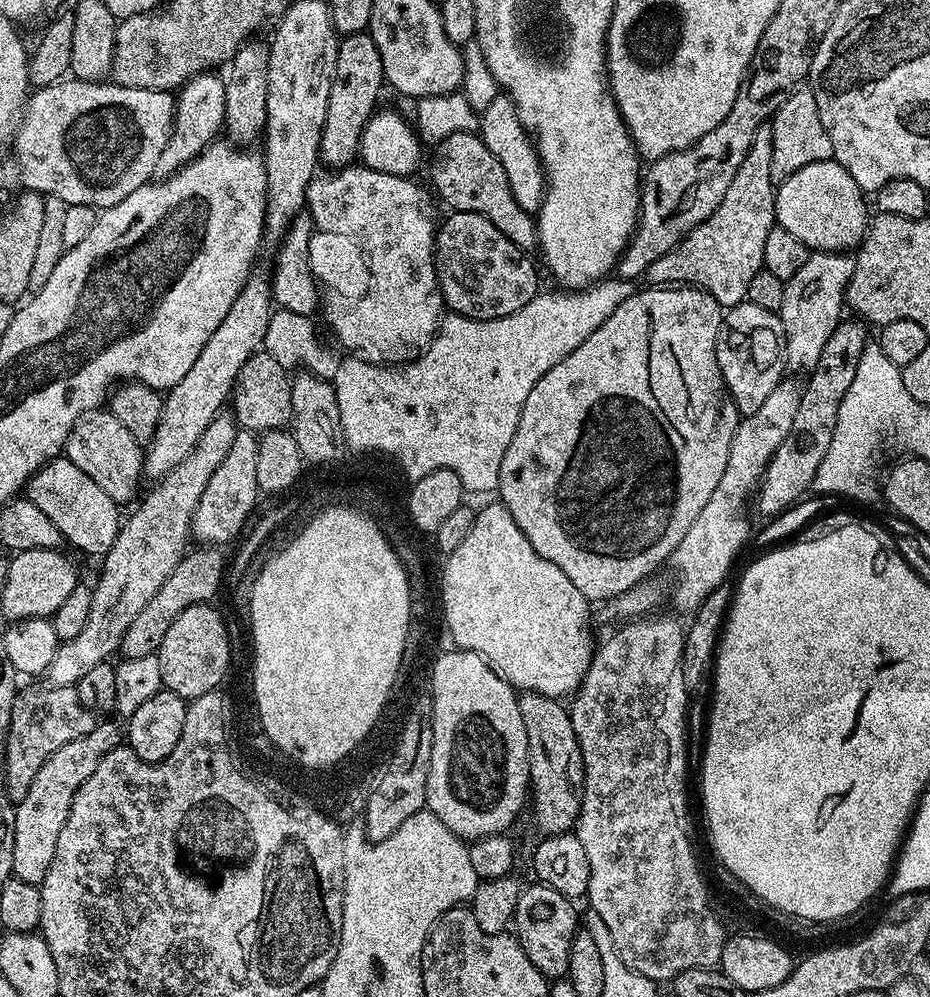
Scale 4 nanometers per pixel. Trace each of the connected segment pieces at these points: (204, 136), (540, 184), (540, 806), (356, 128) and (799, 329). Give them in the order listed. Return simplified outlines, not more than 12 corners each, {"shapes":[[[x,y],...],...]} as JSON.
{"shapes":[[[181,84],[156,176],[173,176],[224,132],[226,86]],[[514,102],[479,113],[478,135],[502,162],[522,210],[539,213],[544,167]],[[520,692],[530,812],[544,836],[572,832],[584,763],[572,713]],[[367,32],[343,37],[320,159],[357,159],[362,130],[385,88]],[[809,251],[778,311],[787,367],[812,371],[846,312],[855,255]]]}

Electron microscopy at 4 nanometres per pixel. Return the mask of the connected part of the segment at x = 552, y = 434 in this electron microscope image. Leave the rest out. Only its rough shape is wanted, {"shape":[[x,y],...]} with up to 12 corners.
{"shape":[[718,301],[546,370],[499,503],[590,602],[671,557],[742,417]]}

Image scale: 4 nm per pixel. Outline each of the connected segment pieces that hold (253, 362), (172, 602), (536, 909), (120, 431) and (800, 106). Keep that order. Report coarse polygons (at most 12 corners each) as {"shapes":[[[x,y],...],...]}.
{"shapes":[[[265,350],[238,374],[231,415],[245,432],[292,422],[289,369]],[[216,546],[182,557],[120,643],[156,655],[182,610],[215,601],[226,580]],[[539,882],[518,898],[514,935],[549,981],[568,975],[573,901]],[[111,410],[84,413],[68,460],[117,506],[145,479],[141,441]],[[811,87],[780,100],[770,123],[773,181],[832,159]]]}

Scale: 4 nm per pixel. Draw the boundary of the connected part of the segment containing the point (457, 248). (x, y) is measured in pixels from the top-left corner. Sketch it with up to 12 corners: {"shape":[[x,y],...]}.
{"shape":[[488,218],[436,233],[445,307],[488,321],[540,290],[527,253]]}

